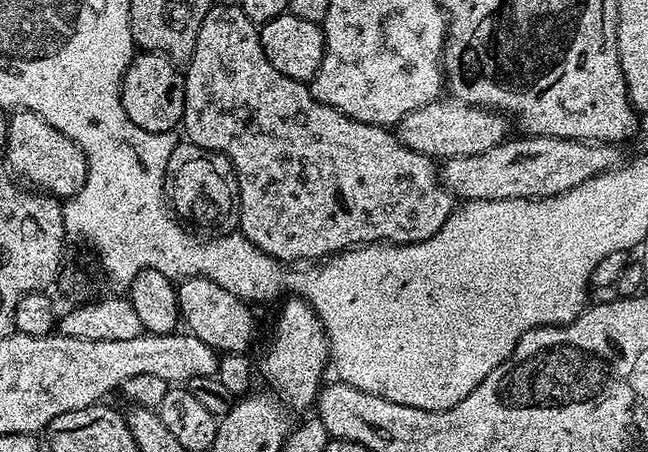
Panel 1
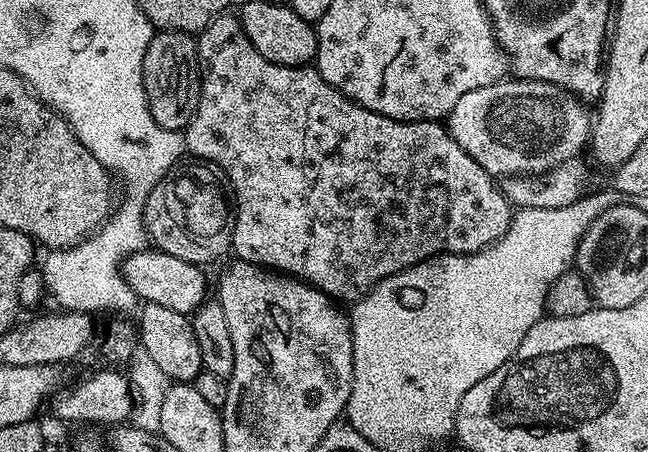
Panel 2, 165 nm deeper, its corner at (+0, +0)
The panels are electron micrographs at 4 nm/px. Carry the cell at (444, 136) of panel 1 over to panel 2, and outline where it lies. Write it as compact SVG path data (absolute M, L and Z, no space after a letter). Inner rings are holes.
M505 78L497 84L462 94L448 111L446 127L454 142L458 142L458 146L462 146L462 150L466 150L466 154L470 154L470 158L474 158L474 162L478 162L478 166L492 177L537 176L562 166L568 160L577 159L580 151L589 147L594 120L584 108L587 108L585 101L550 80Z

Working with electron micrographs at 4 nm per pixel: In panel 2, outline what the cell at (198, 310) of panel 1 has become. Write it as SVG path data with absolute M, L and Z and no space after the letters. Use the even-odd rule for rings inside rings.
M145 246L141 252L130 254L122 265L126 286L134 290L137 301L167 306L169 310L178 310L178 314L183 316L195 312L209 295L208 284L204 281L204 271L201 265L174 258L174 254L161 252L155 246Z

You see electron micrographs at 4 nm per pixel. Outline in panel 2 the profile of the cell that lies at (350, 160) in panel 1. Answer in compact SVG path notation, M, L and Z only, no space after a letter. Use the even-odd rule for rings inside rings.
M232 14L214 17L199 32L196 49L200 63L200 105L192 115L188 127L183 129L184 142L187 151L193 152L197 161L215 166L230 185L230 192L234 197L231 251L235 259L245 260L248 264L259 264L261 268L277 274L303 280L305 284L311 284L337 302L355 302L387 276L412 268L423 260L429 260L431 256L439 256L441 252L457 252L469 256L472 252L498 242L498 238L506 234L514 215L513 205L508 203L504 191L499 188L494 177L482 170L482 166L478 166L478 162L474 162L474 158L470 158L470 154L466 154L466 150L462 150L462 146L454 142L443 123L434 120L386 118L382 114L366 110L349 96L343 96L338 89L330 86L330 82L322 78L315 67L291 68L262 58L262 54L254 50L250 38L246 38L239 19Z

